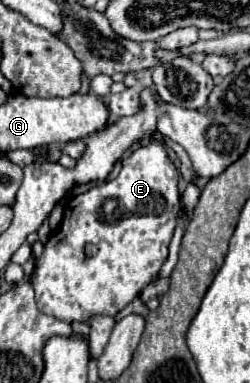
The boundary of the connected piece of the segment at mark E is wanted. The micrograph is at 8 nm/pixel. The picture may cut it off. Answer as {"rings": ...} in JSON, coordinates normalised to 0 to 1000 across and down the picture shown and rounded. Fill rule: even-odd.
{"rings":[[[608,368],[584,384],[544,389],[512,410],[488,415],[488,446],[464,467],[376,483],[360,499],[280,520],[256,546],[256,567],[232,598],[208,603],[192,634],[176,640],[176,661],[144,681],[144,708],[120,718],[120,739],[144,765],[144,802],[248,833],[264,843],[320,838],[352,843],[368,822],[464,822],[536,775],[568,765],[568,755],[632,718],[640,697],[672,676],[672,640],[704,593],[704,561],[720,535],[712,504],[712,441],[680,420],[664,384],[632,368]],[[368,634],[384,640],[384,661],[368,671],[344,666],[336,645]],[[208,655],[208,676],[240,708],[192,708],[192,666]]]}

